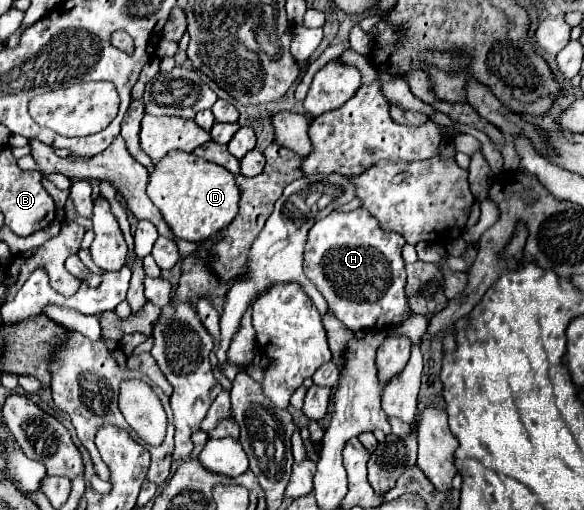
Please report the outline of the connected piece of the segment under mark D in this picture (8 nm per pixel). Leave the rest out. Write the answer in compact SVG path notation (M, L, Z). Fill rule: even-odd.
M171 152L163 160L155 162L155 168L149 174L147 196L159 208L173 236L189 242L207 240L229 226L239 208L239 188L233 174L223 166L185 152Z

